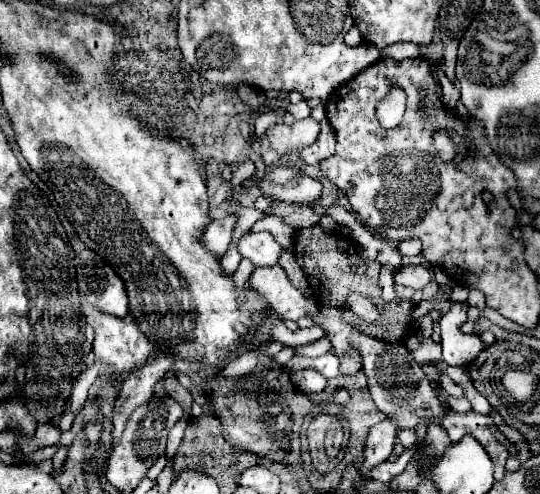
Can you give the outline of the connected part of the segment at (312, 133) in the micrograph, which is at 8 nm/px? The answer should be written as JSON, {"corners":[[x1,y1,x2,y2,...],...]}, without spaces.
{"corners":[[306,117,302,121,294,121,292,125,286,125,286,123,272,125,268,127,266,137,272,149,296,153,298,147,302,149,314,143,318,139,318,133,320,133,320,125,312,117]]}

